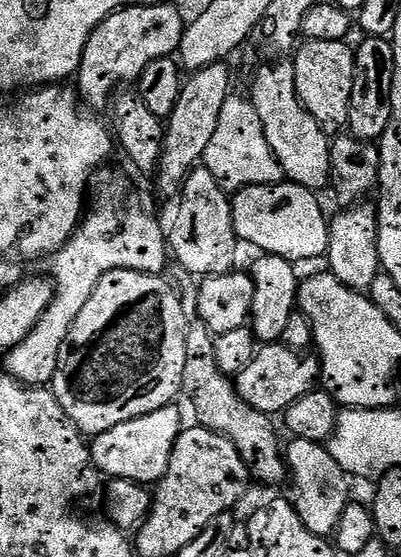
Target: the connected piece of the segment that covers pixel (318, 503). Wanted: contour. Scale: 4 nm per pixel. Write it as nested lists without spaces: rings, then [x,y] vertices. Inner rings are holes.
[[[306,439],[289,440],[286,445],[286,460],[290,474],[290,486],[292,485],[292,494],[290,500],[296,506],[298,515],[302,523],[314,535],[325,539],[331,538],[336,531],[336,525],[340,522],[342,511],[350,503],[348,497],[349,474],[338,467],[334,455],[330,455],[327,444],[319,441],[307,441]]]

